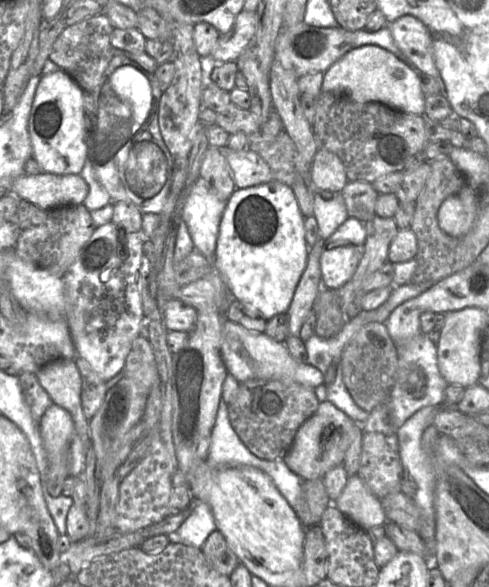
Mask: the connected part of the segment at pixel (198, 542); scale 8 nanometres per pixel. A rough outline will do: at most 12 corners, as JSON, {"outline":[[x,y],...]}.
{"outline":[[195,501],[170,542],[201,549],[216,529],[210,506]]}

